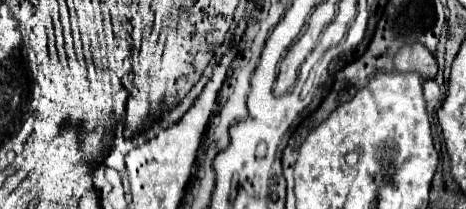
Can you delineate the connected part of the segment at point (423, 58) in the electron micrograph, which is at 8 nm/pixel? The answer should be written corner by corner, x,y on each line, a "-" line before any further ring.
415,42
411,46
403,46
403,50
399,50
395,54
393,62
395,62
397,72
419,72
423,76
423,80
429,80
437,74
435,56
419,42

